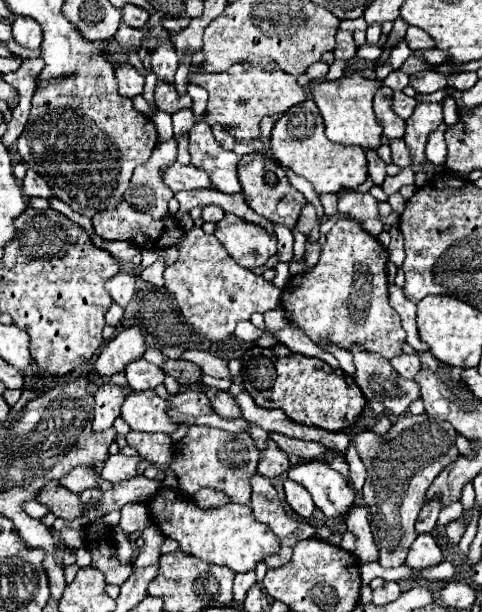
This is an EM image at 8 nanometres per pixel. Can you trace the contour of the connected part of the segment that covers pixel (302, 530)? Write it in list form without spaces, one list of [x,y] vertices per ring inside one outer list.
[[[258,474],[252,478],[250,508],[256,520],[270,526],[270,530],[280,538],[280,552],[264,560],[268,568],[278,568],[278,566],[288,564],[288,560],[292,558],[294,544],[298,540],[314,536],[314,526],[286,512],[276,488],[270,484],[268,478],[262,478]]]

